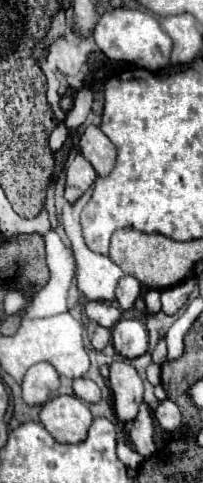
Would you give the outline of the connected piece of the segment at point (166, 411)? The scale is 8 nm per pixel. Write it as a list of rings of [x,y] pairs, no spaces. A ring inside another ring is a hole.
[[[162,400],[156,408],[156,420],[164,432],[174,432],[182,426],[182,412],[172,400]]]

